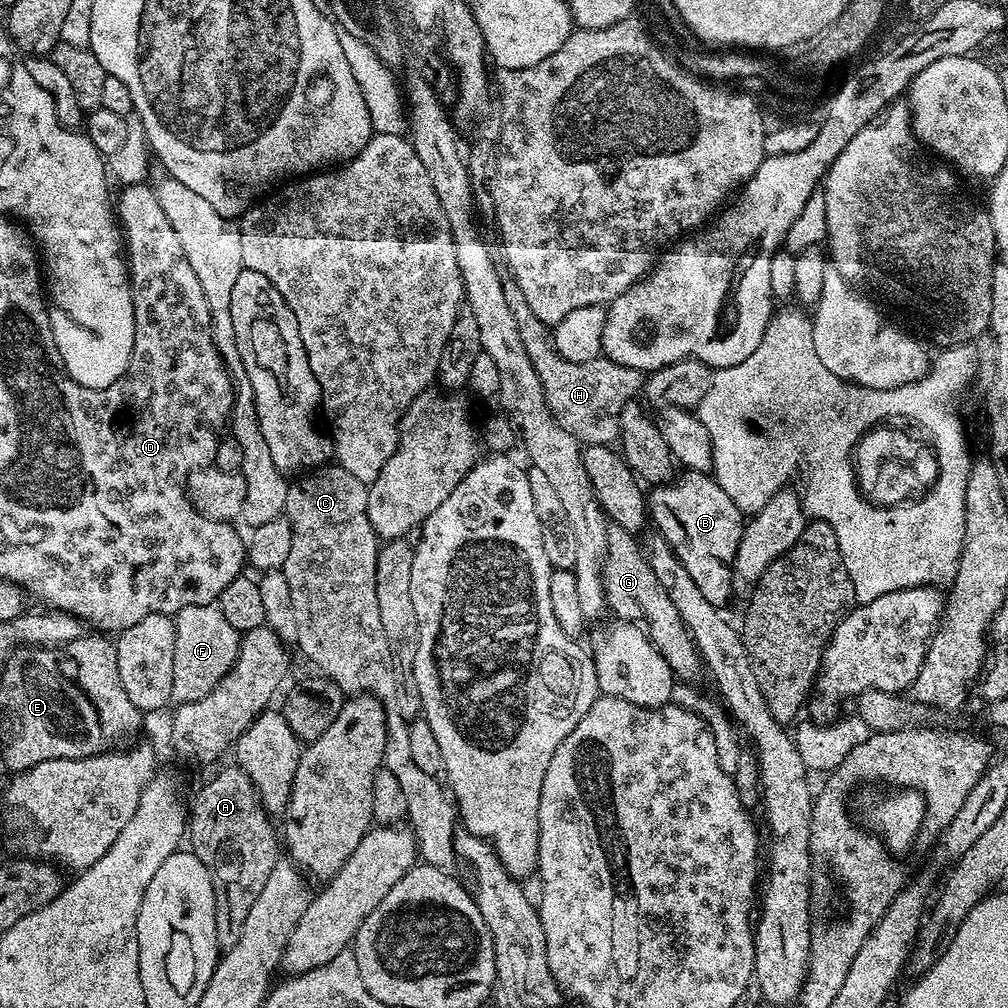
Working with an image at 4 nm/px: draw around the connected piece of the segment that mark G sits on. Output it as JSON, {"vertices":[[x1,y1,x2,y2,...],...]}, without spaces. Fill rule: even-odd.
{"vertices":[[609,523,608,537,606,538,608,553,604,556,604,598,607,607,616,615,613,617,617,621,638,624,644,629,645,634,652,640,653,646,662,654,662,658,666,658,672,675,677,681,695,681,695,676,702,672,700,652,692,643,692,636,686,630,674,602,670,602,670,594,666,594,666,590,662,590,658,578,654,578,654,572,646,557,645,549,640,549,640,544,636,540,639,539,633,533,622,530,616,524]]}

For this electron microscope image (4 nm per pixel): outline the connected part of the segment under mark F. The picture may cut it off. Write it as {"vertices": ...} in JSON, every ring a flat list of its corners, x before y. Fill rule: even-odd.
{"vertices":[[219,603,202,606,186,606,176,613,176,633,174,634,174,686,172,700,177,705,189,704,198,698,206,698,210,690,227,672,238,658,241,633,226,622]]}

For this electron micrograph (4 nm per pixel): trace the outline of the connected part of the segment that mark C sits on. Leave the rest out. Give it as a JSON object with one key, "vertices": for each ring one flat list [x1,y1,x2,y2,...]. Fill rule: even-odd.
{"vertices":[[321,466,299,478,293,479,286,490,285,513,292,527,290,538,290,555,287,556,283,566,286,574,286,582,290,585,290,602,294,605,294,622,298,626,298,638,295,647,312,664,317,664,319,671,329,677,343,690,345,697,363,696,365,694,376,696,385,702,395,701,396,698,396,667,390,650,390,642,386,642,386,630,382,630,382,614,378,610,378,594,376,593,376,554,378,551,378,537,376,531,370,526,370,520,366,514,366,502,368,501,368,485,358,482,350,470,339,466]]}

